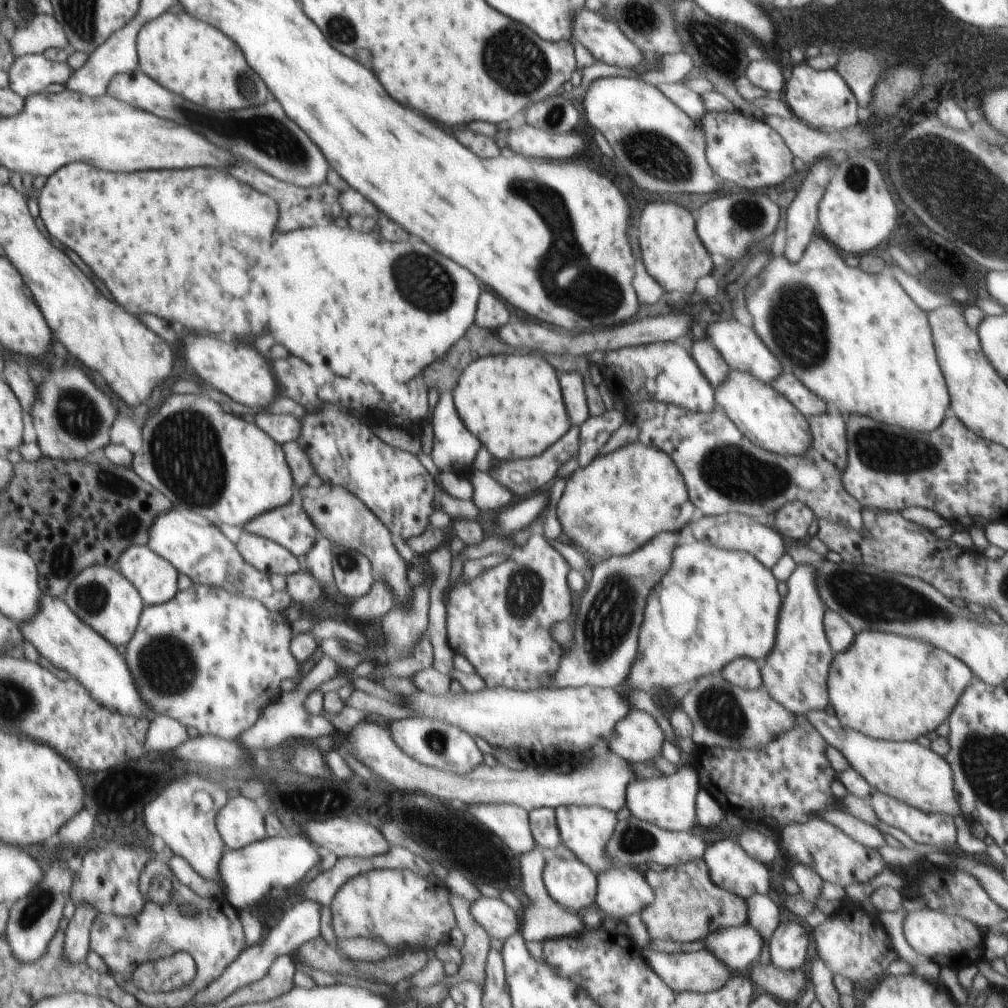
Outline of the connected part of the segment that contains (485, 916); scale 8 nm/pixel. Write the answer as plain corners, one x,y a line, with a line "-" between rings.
480,896
470,903
470,914
492,939
506,940
521,930
521,914
501,898

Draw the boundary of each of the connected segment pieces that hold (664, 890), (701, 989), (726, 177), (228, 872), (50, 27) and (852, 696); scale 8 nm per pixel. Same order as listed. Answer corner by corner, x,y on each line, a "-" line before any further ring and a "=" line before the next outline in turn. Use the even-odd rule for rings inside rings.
703,859
690,861
688,864
668,866
660,872
643,869
643,873
646,882
648,882
652,892
654,892
654,902
650,902
646,909
641,911
640,918
646,924
648,934
650,934
652,940
668,940
670,938
672,942
692,944
692,942
697,940
704,940
712,932
747,923
748,908
746,901
728,890
723,890
720,886
716,887
716,884
710,878
708,866
=
642,950
642,956
646,958
646,962
650,964
650,968
656,970
656,974
674,990
674,992
698,992
698,994
707,994
715,992
724,986
732,976
732,970
726,968
724,960
718,960
718,956
714,956
708,950
698,950
698,952
674,952
674,954
666,954
666,952
658,952
655,950
=
707,111
698,122
706,136
706,160
715,176
723,184
742,184
756,188
780,188
790,176
796,174
793,153
788,150
782,136
764,120
742,113
712,113
=
281,835
278,837
266,837
263,840
248,844
239,850
226,849
225,857
222,858
220,872
222,872
222,882
224,882
224,892
226,896
223,898
237,913
248,907
255,907
269,890
279,890
283,892
286,889
297,887
302,878
305,878
314,866
320,864
325,853
321,851
320,846
316,842
306,836
=
36,13
28,26
16,30
9,44
15,59
28,54
43,54
52,47
65,48
71,52
70,42
66,38
62,24
50,14
=
858,632
846,652
834,655
828,678
829,702
842,725
870,738
884,738
894,742
916,741
919,736
936,731
958,704
962,692
972,684
974,672
966,662
954,658
932,644
892,632

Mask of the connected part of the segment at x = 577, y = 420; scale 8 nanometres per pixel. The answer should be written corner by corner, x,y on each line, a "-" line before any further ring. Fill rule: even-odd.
562,372
559,384
570,423
572,426
582,425
590,417
582,374
580,372

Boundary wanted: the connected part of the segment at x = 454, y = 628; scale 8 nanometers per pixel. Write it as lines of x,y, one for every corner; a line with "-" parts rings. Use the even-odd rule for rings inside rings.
532,535
524,546
514,545
512,554
510,554
505,563
502,563
498,568
490,571
485,569
479,576
476,576
474,580
466,580
466,578
462,578
461,575
456,582
452,583
451,586
446,589
445,595
447,595
447,598
444,600
444,604
446,605
448,644
455,654
464,656
464,658
476,668
476,672
480,675
480,678
484,680
487,688
498,688
498,686
502,686
508,689
528,691
548,687
548,684
550,684
550,674
554,674
554,670
558,670
558,662
560,662
564,650
559,643
550,636
550,628
552,628
556,622
568,620
568,618
572,616
572,612
574,612
572,592
567,582
567,577
571,570
571,567
562,557
562,554
551,546
544,536

